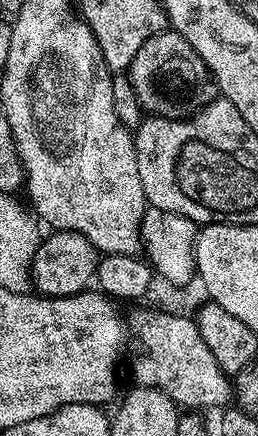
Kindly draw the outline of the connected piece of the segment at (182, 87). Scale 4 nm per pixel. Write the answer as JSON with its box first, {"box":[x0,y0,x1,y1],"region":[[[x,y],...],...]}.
{"box":[126,31,218,115],"region":[[[175,31],[150,35],[150,39],[146,39],[142,47],[138,47],[138,55],[134,55],[126,72],[141,110],[148,115],[188,115],[208,104],[218,93],[215,84],[210,80],[206,63],[200,58],[198,51],[194,51],[188,40]]]}

